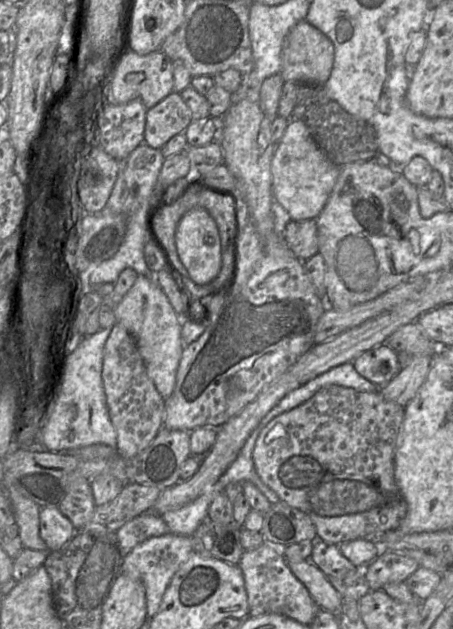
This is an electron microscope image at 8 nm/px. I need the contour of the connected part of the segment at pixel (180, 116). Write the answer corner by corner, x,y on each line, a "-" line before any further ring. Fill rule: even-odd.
173,91
148,109
144,142
152,148
161,149
173,136
185,132
191,122
191,110
181,93

